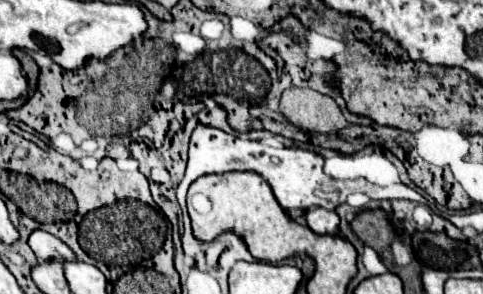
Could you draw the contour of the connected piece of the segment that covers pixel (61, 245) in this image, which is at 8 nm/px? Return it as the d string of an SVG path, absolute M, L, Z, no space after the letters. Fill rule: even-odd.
M34 231L28 243L40 261L76 261L74 251L64 241L46 231Z

